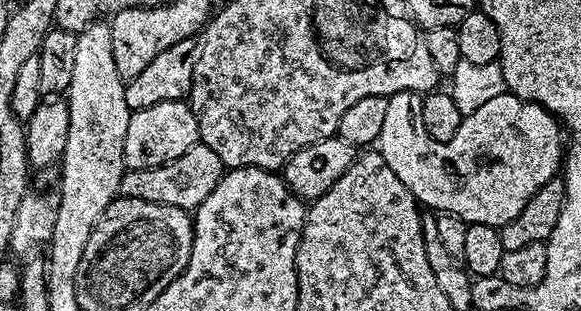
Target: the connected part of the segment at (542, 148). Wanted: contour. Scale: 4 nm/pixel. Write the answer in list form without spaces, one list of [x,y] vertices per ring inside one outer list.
[[[401,91],[389,96],[376,149],[392,173],[408,186],[419,204],[429,210],[454,214],[468,225],[486,224],[500,228],[522,212],[527,201],[550,179],[555,178],[561,168],[564,157],[561,126],[538,103],[520,99],[510,92],[492,97],[472,113],[463,116],[456,133],[446,142],[428,137],[423,117],[420,116],[421,104],[422,98],[417,92]]]

